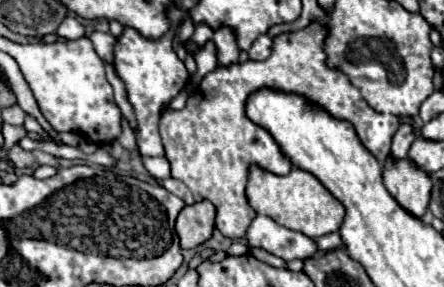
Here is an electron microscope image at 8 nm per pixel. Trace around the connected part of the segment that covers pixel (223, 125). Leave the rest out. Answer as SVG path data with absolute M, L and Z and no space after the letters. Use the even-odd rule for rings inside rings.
M317 20L303 30L279 34L273 40L271 58L263 62L247 60L241 64L219 66L201 80L199 90L187 98L183 110L169 110L159 120L165 156L171 162L171 176L181 180L193 192L197 202L213 202L217 210L215 228L231 240L245 238L251 220L257 216L245 196L249 166L257 164L265 172L277 176L285 176L291 170L291 162L281 154L271 134L245 116L245 100L251 92L269 86L283 92L303 94L307 100L325 108L331 116L351 122L363 146L381 164L389 156L391 138L401 120L393 114L375 112L341 70L331 70L327 66L327 54L323 50L325 38L327 26L319 24Z

